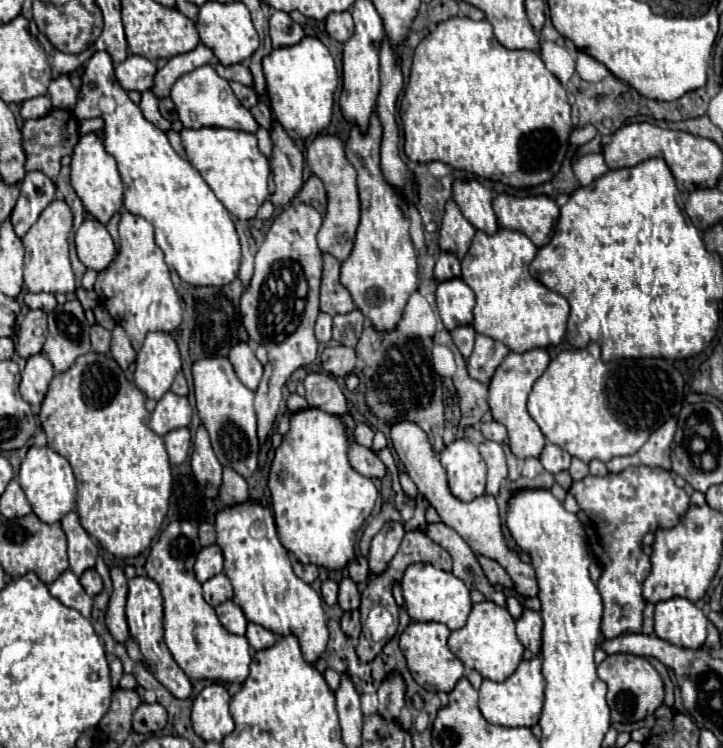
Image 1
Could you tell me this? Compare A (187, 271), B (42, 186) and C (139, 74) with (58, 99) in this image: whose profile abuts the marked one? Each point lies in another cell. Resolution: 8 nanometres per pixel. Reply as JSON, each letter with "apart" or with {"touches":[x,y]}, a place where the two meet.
{"A":{"touches":[76,100]},"B":"apart","C":"apart"}

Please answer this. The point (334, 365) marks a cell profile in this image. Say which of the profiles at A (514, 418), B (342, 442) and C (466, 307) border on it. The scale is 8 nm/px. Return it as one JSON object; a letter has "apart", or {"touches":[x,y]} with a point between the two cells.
{"A":"apart","B":"apart","C":"apart"}

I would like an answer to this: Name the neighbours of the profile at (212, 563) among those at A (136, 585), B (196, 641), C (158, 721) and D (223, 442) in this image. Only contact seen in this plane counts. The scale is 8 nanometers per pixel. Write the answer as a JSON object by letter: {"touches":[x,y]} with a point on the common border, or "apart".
{"A":"apart","B":{"touches":[194,565]},"C":"apart","D":"apart"}

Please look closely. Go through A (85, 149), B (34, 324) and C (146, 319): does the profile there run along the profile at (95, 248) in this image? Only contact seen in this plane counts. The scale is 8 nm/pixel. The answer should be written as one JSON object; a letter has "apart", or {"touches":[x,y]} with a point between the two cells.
{"A":{"touches":[97,220]},"B":"apart","C":{"touches":[108,263]}}

